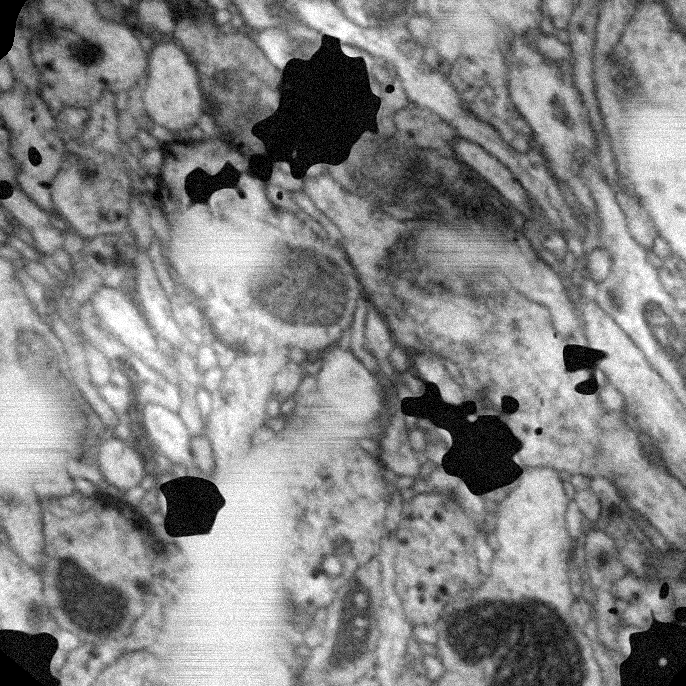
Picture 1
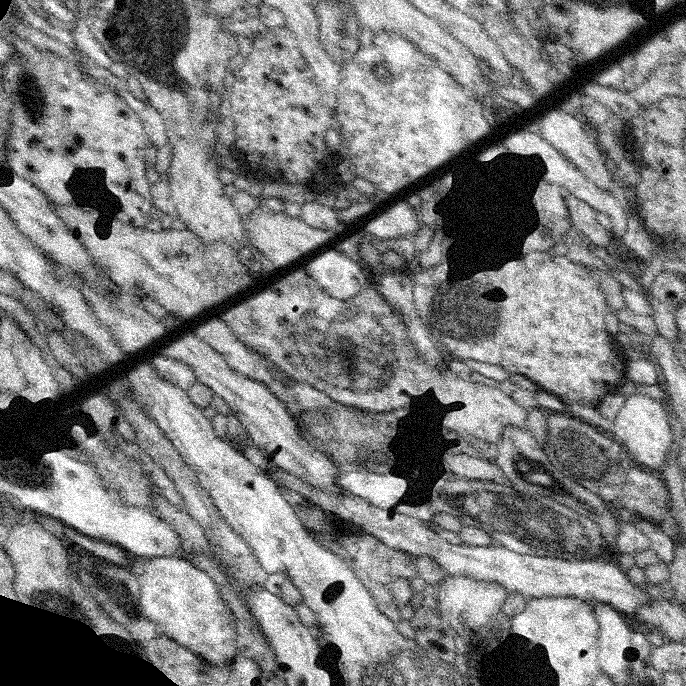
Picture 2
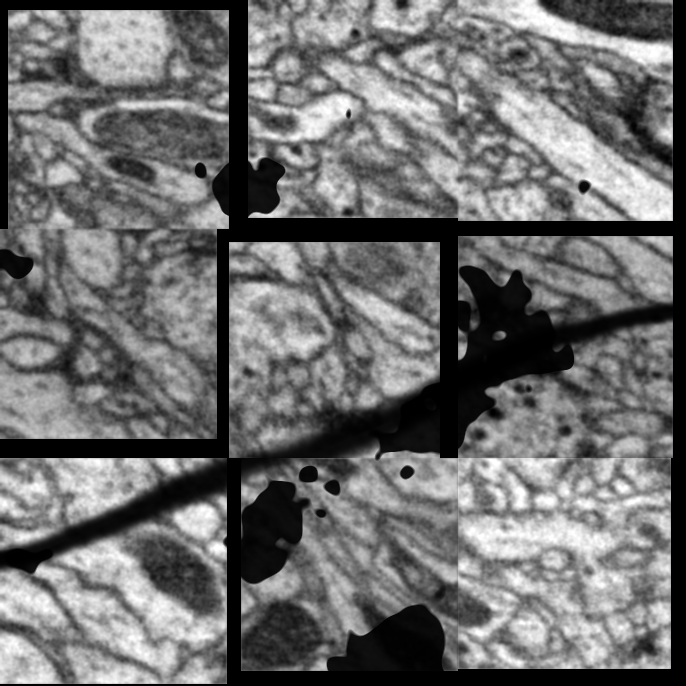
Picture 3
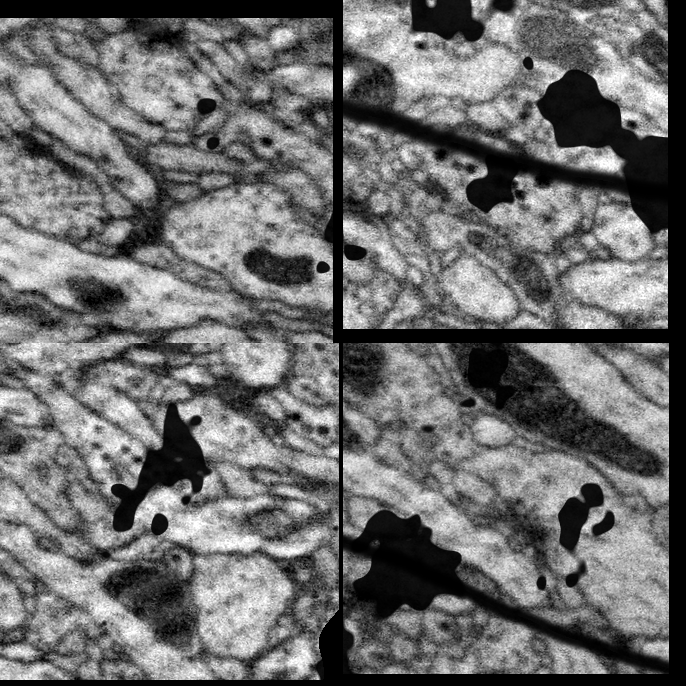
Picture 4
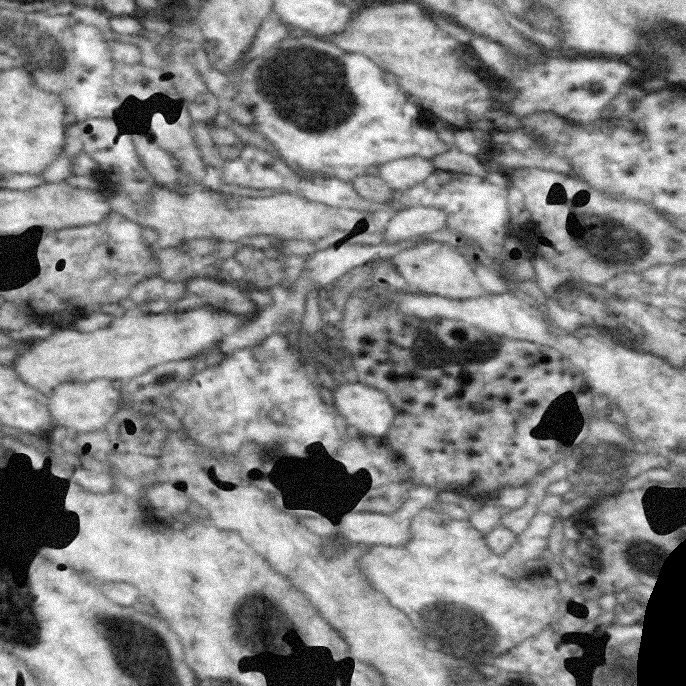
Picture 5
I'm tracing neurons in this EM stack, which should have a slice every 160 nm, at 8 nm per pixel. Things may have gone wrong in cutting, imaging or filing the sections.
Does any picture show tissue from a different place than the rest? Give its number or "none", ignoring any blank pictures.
none

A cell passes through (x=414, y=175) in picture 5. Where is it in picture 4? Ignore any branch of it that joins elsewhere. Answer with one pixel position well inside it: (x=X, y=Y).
(x=100, y=98)

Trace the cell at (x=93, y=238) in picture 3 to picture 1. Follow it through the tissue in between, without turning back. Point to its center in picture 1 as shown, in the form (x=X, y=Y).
(x=172, y=98)

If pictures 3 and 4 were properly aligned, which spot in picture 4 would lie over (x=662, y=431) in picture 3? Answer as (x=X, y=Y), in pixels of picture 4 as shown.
(x=371, y=145)

